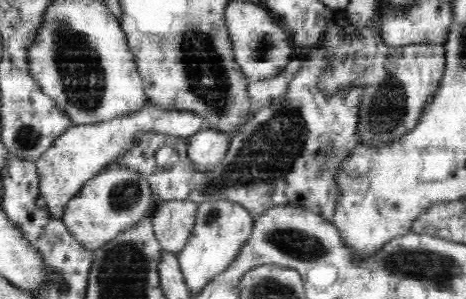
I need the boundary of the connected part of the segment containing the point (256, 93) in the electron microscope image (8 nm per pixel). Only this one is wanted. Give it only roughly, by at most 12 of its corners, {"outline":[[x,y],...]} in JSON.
{"outline":[[304,56],[288,62],[274,78],[250,81],[258,109],[281,99]]}

